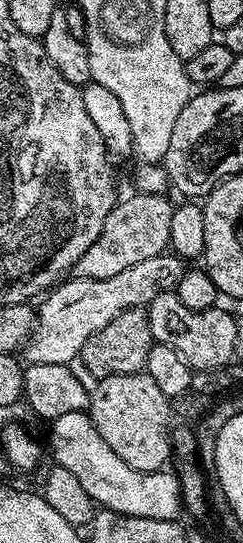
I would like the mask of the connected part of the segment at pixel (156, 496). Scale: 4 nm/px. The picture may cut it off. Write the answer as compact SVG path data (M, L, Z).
M88 412L59 415L59 419L52 421L51 429L53 434L49 437L49 445L53 448L52 460L67 467L71 475L76 475L79 483L83 483L83 488L87 490L87 495L91 495L100 508L164 521L177 521L182 516L181 488L176 473L144 473L135 471L135 467L127 467L127 463L123 463L123 459L119 459L119 455L115 455L107 443L103 443Z

